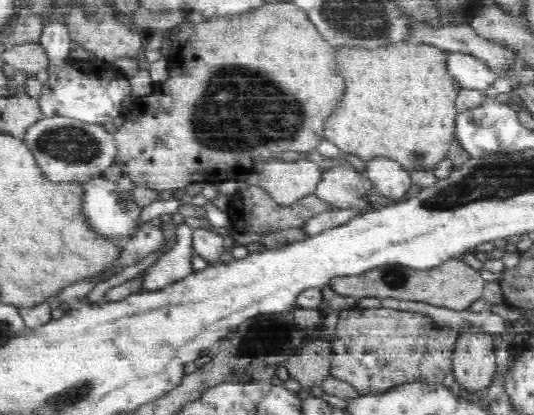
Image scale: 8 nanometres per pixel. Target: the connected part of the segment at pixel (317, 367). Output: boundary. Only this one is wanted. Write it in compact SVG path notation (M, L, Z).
M313 336L307 338L303 346L287 359L286 368L291 380L297 380L301 389L310 390L313 386L322 386L323 380L330 375L331 345L331 338L322 341Z

